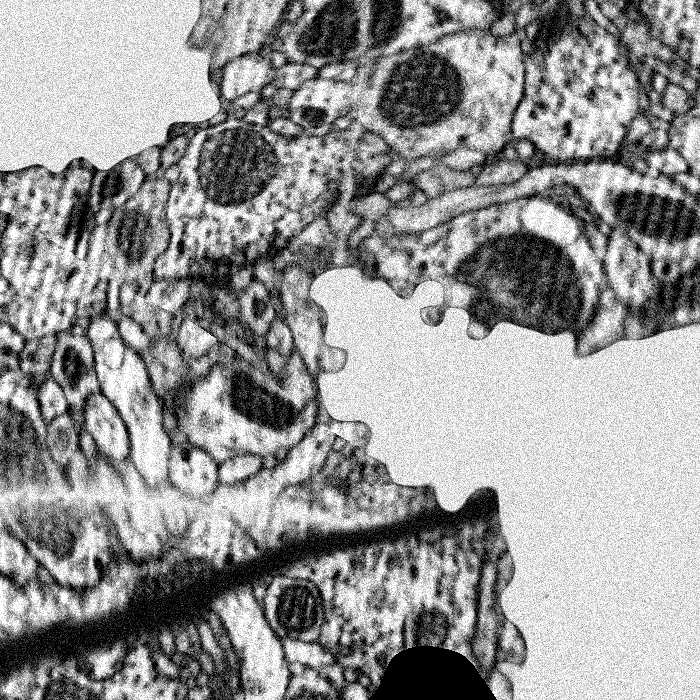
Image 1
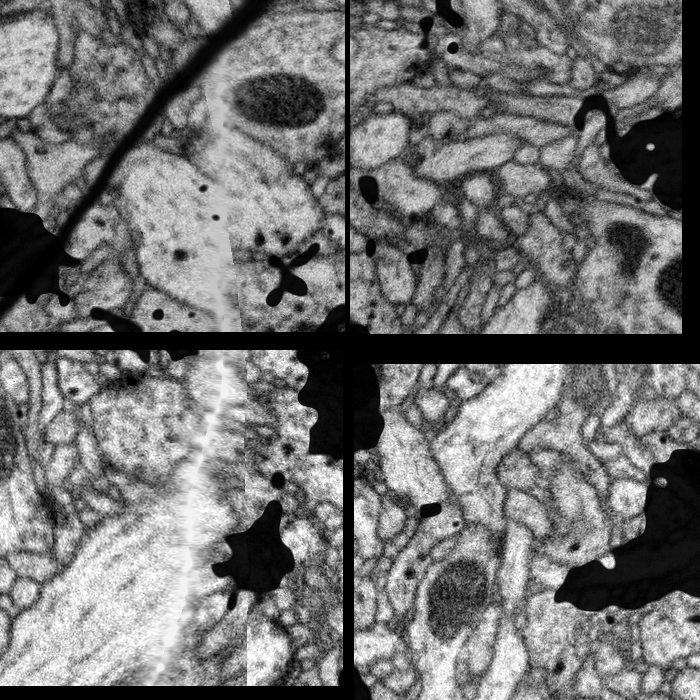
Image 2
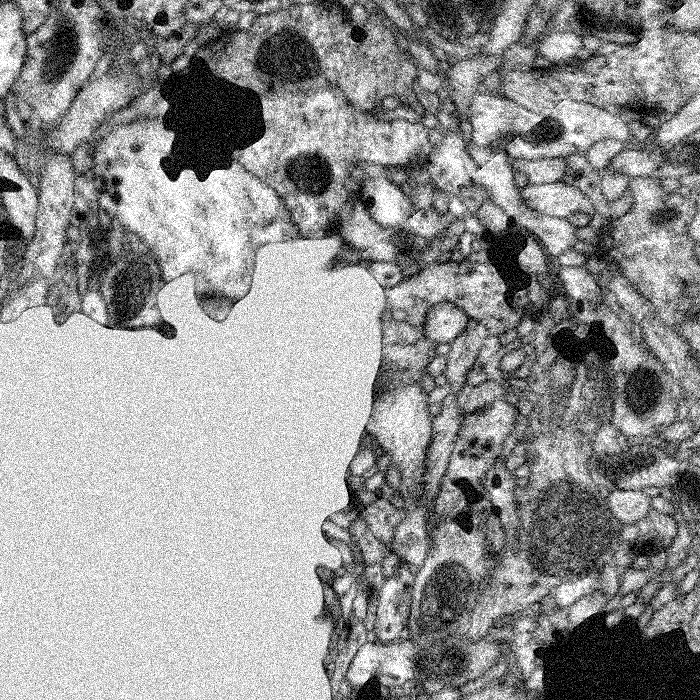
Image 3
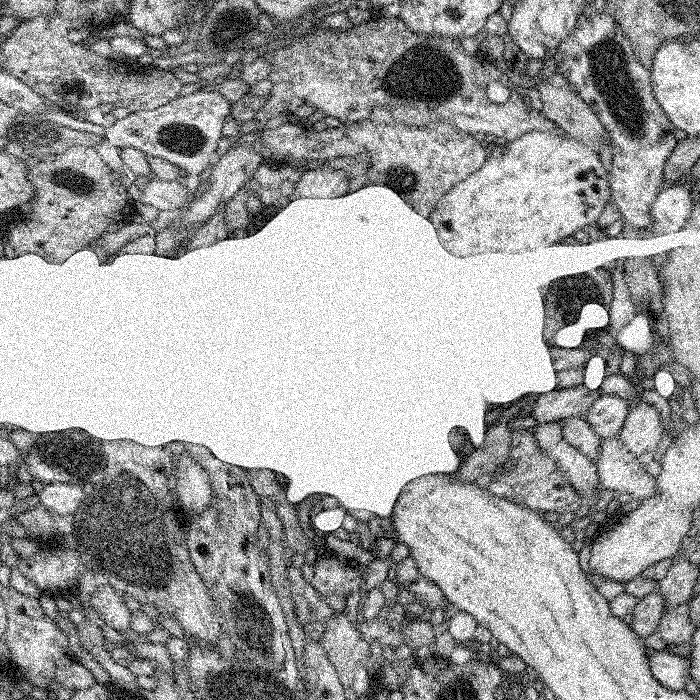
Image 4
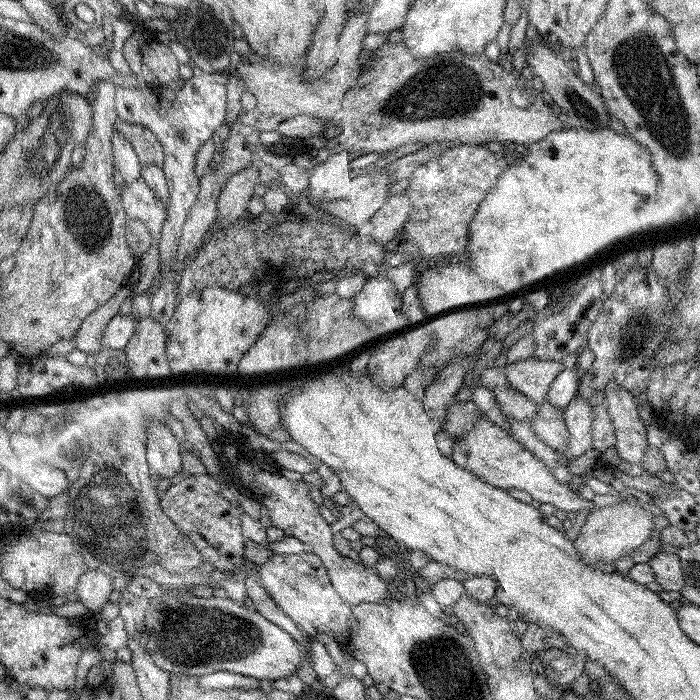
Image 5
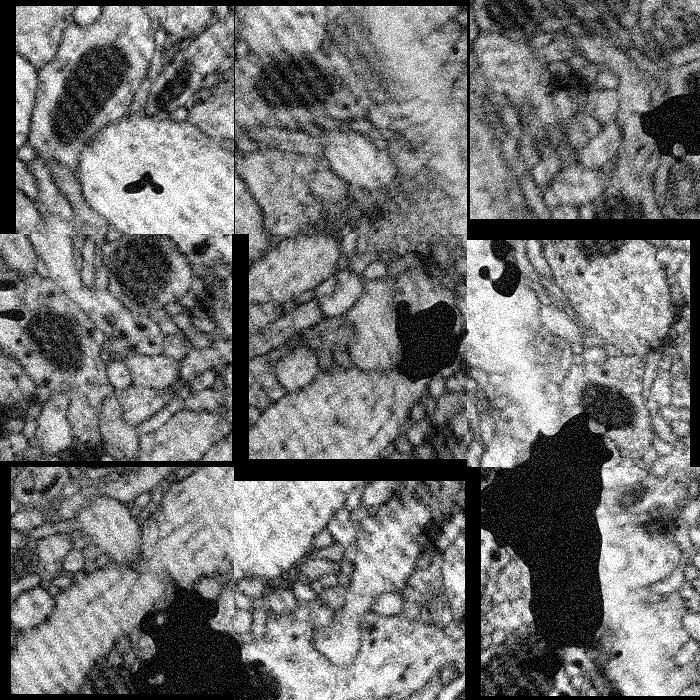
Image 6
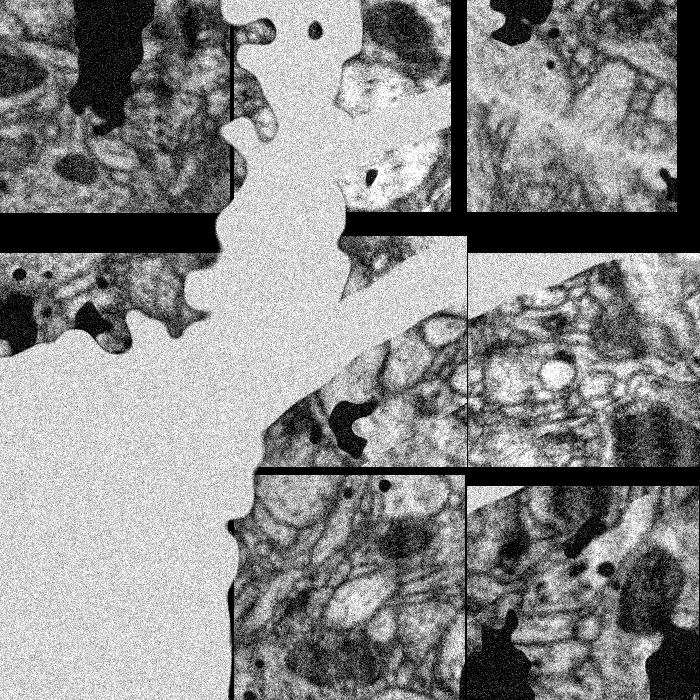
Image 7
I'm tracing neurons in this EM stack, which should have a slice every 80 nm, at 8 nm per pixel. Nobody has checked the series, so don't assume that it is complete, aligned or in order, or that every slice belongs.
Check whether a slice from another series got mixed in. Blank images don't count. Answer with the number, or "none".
1

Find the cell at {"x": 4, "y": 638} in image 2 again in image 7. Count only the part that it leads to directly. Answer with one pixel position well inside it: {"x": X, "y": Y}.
{"x": 664, "y": 104}

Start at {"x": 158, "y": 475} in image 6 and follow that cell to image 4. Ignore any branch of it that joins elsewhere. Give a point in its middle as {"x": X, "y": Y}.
{"x": 527, "y": 479}

